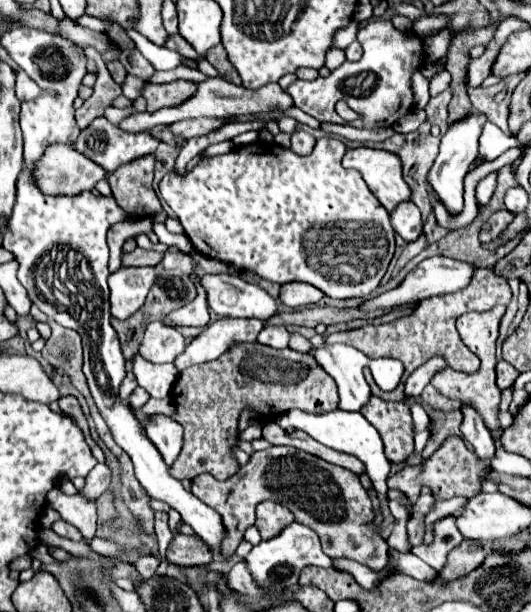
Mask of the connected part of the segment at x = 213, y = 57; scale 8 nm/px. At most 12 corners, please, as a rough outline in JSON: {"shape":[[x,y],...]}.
{"shape":[[220,43],[206,53],[206,59],[222,73],[224,79],[236,83],[240,75],[228,59]]}

